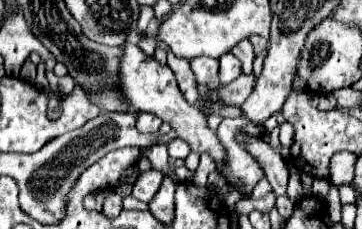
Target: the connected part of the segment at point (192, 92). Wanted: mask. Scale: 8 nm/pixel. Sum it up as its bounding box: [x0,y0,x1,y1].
[156,41,198,105]

